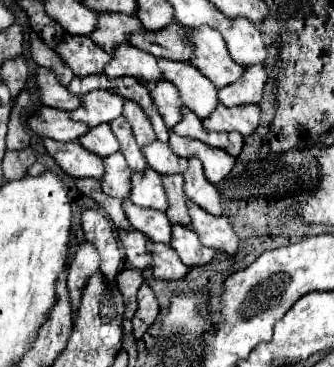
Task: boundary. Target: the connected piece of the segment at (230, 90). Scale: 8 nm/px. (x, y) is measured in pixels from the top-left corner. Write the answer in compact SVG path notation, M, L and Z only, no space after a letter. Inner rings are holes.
M252 65L244 71L242 81L226 85L218 91L218 99L226 107L238 107L246 103L258 103L262 99L262 89L266 83L266 71L262 65Z

